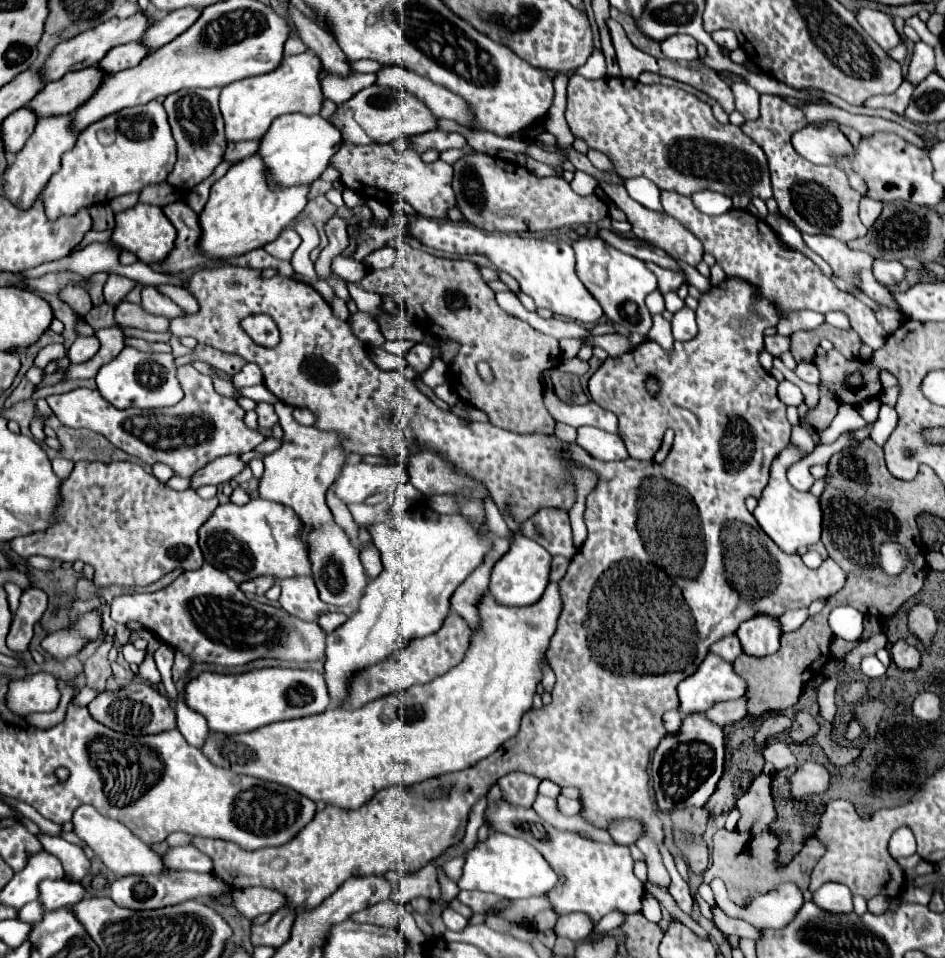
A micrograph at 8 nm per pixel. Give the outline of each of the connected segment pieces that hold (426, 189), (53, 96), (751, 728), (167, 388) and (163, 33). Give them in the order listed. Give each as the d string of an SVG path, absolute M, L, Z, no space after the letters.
M398 138L396 142L384 146L342 144L338 154L332 156L330 166L340 172L340 182L358 192L362 198L376 198L378 202L396 202L402 198L416 206L420 216L438 220L448 220L448 210L456 206L456 196L452 190L452 166L444 160L426 164L420 154L408 146L408 138Z
M86 68L80 72L68 72L64 78L56 80L56 82L48 82L28 104L28 110L32 110L36 114L36 118L46 118L46 116L60 116L60 114L72 114L82 102L86 102L94 90L98 88L98 84L102 82L106 74L98 68Z
M742 718L740 722L736 722L734 726L728 726L724 730L724 744L726 744L726 758L724 758L724 774L716 786L716 792L712 794L712 798L708 798L706 802L706 810L712 814L714 808L736 808L736 800L746 792L746 788L750 786L750 782L762 772L764 766L764 758L762 758L762 748L754 742L754 732L758 728L758 720L756 718Z
M124 348L112 362L104 364L96 374L98 392L116 408L162 408L180 402L182 390L176 378L172 354L148 354L136 348Z
M182 8L166 14L164 18L156 20L154 24L148 26L144 32L140 44L144 44L150 52L158 50L160 46L172 42L176 36L180 36L184 30L188 30L200 16L200 10L196 8Z

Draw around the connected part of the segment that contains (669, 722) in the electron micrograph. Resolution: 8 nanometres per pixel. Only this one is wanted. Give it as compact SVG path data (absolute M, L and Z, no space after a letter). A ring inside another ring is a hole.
M670 710L670 712L666 712L664 716L662 716L662 720L664 720L664 728L668 730L668 732L676 732L678 728L680 728L680 714L676 712L676 710Z

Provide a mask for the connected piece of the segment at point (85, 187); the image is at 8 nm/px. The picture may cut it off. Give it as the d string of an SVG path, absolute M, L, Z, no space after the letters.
M156 100L124 108L80 132L76 146L62 156L62 168L42 190L48 220L72 216L76 210L112 200L114 196L140 192L146 184L168 178L176 162L176 142L166 120L164 106Z

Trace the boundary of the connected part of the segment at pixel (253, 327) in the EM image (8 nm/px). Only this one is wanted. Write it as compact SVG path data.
M256 314L256 316L244 318L244 320L242 320L242 326L244 326L246 334L248 334L258 346L274 348L274 346L280 342L278 326L276 326L276 322L274 322L270 316Z

